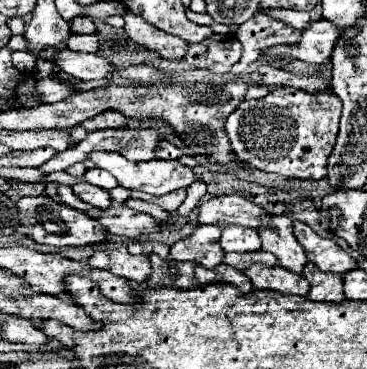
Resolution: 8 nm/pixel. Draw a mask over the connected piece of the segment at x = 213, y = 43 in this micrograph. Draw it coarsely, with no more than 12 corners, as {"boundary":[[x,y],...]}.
{"boundary":[[213,34],[189,44],[185,62],[225,74],[239,62],[241,44]]}

